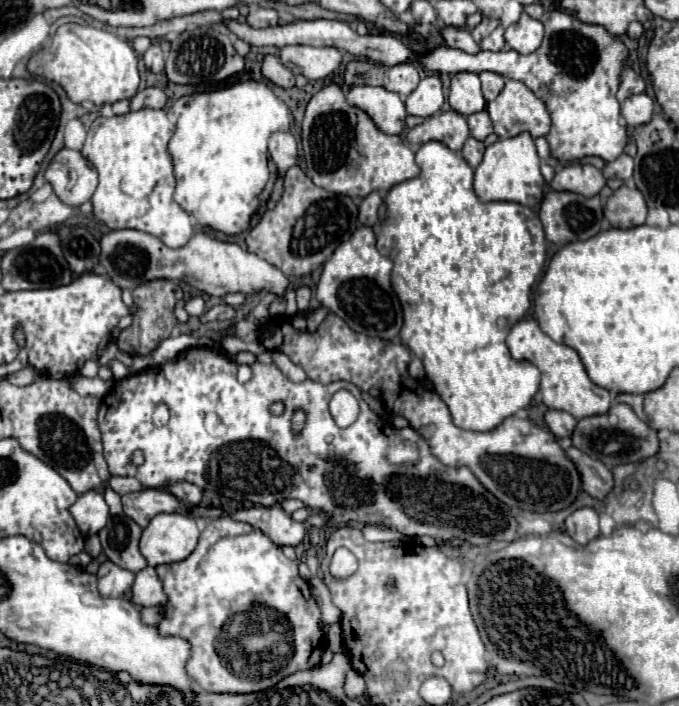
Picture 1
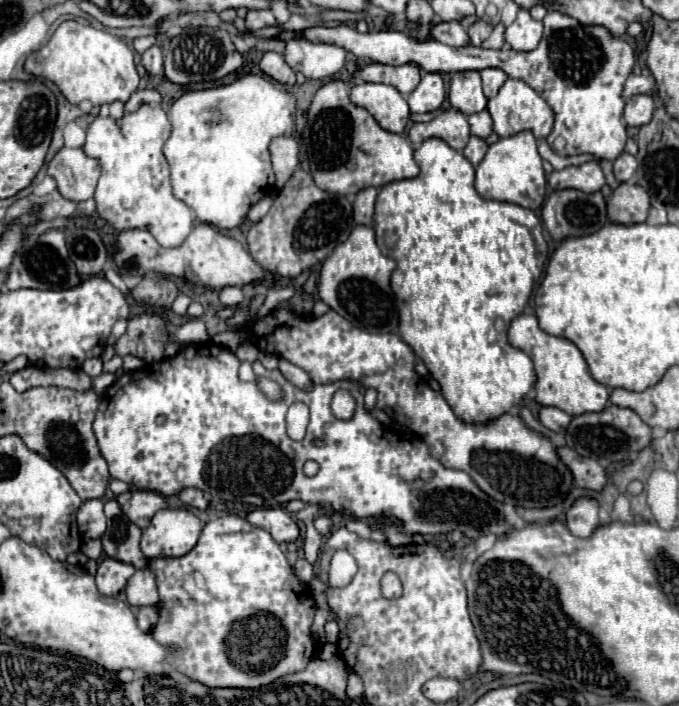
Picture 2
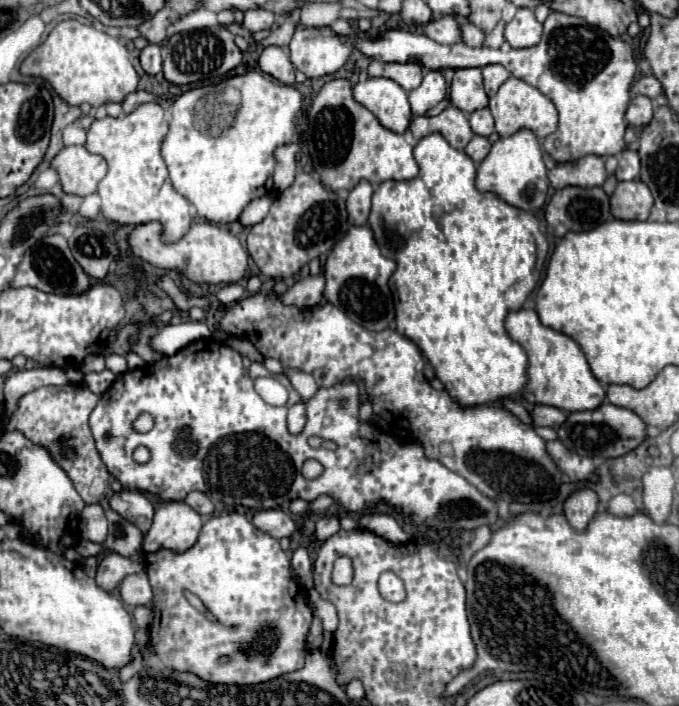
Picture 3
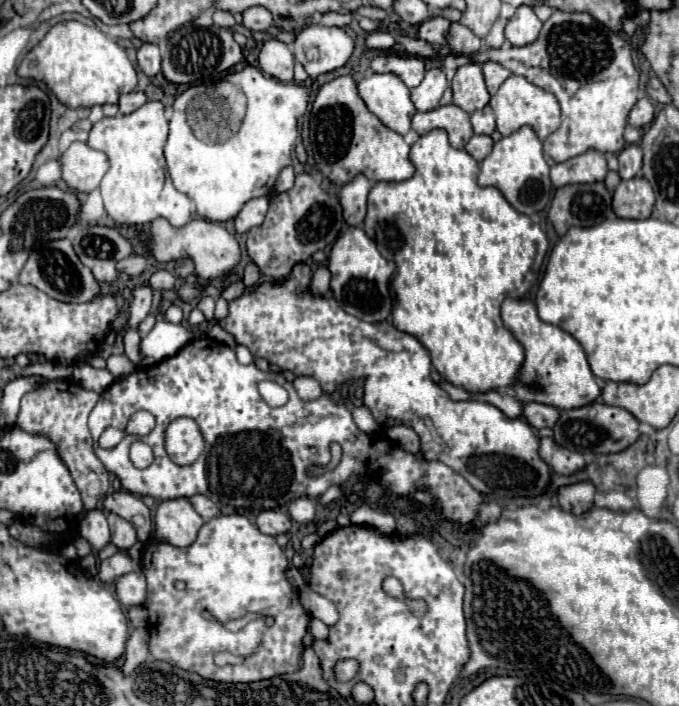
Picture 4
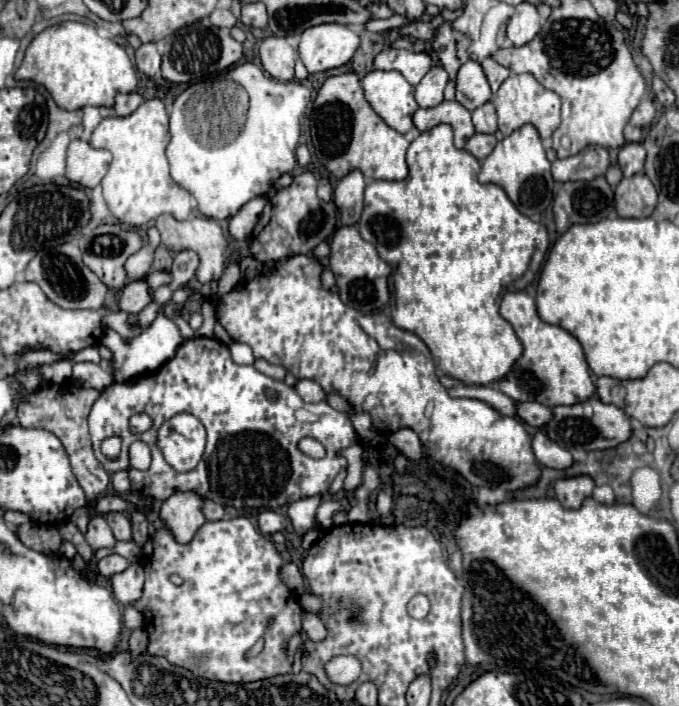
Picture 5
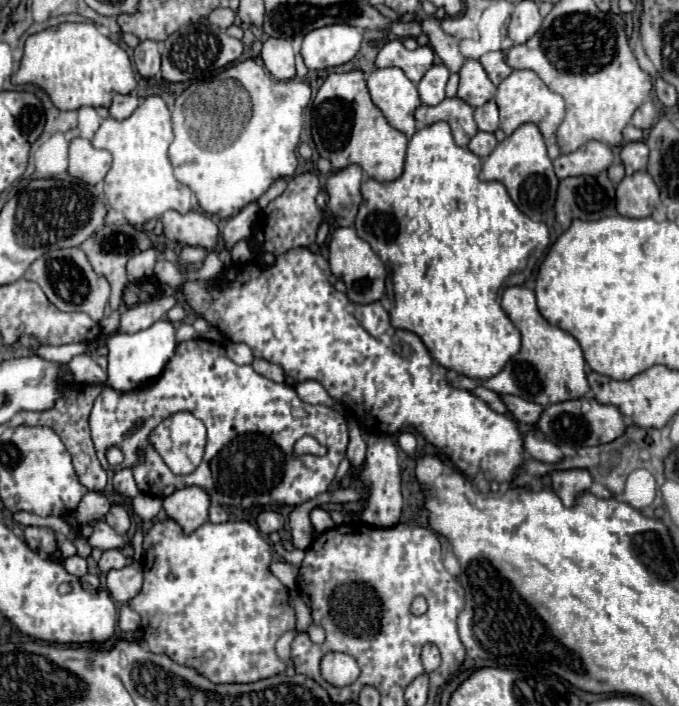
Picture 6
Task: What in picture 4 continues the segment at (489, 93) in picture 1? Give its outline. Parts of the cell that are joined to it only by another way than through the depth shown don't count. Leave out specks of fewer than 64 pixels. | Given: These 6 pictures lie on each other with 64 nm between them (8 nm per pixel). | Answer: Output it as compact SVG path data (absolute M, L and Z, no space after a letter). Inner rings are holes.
M484 62L484 64L482 64L482 70L484 70L486 88L488 88L490 96L494 96L496 90L500 88L500 84L512 74L512 72L506 70L502 64L496 64L496 62Z

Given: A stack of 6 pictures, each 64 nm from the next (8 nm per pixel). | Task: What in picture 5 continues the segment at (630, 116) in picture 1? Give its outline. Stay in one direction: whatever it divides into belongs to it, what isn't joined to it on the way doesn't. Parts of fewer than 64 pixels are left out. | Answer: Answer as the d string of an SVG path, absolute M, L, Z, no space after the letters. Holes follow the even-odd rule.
M642 100L636 110L632 112L632 118L630 118L630 124L638 126L638 128L648 128L652 124L656 116L656 108L654 108L654 102L652 100Z

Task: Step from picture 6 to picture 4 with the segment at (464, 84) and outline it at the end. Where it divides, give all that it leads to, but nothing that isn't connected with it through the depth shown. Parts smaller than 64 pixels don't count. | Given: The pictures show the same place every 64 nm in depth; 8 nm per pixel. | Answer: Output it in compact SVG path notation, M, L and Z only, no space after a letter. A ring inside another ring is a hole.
M474 62L460 66L452 80L452 92L454 92L454 104L466 110L468 114L484 108L490 100L490 94L484 86L482 66Z

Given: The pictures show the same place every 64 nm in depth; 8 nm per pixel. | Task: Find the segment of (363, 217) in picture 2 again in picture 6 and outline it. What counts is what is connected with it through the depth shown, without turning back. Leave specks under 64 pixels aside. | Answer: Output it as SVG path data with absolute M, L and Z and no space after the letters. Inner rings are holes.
M348 166L328 178L328 204L340 226L352 226L362 202L362 168Z

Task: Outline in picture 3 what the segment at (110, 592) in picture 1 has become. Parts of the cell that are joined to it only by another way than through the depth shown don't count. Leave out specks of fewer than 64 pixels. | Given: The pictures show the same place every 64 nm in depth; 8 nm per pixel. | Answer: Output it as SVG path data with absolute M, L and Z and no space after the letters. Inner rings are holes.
M108 554L100 566L98 566L98 574L96 574L96 584L106 590L112 592L114 588L120 586L120 582L128 576L138 572L140 566L136 564L136 560L132 558L124 558L124 556L116 556L116 554Z

